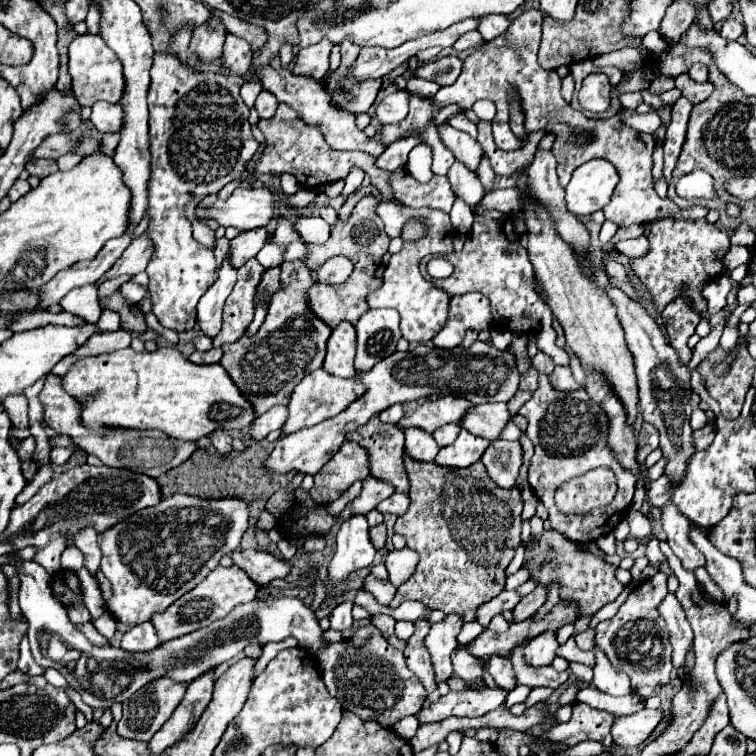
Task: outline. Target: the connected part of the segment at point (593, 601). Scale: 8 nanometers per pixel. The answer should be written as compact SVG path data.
M544 529L540 537L530 535L530 541L524 545L524 549L528 557L528 561L524 561L524 569L530 571L530 581L546 585L548 591L556 583L560 587L560 599L574 601L578 605L578 615L592 617L606 603L614 601L624 589L614 575L614 565L608 565L604 559L586 549L584 543L568 539L564 533L558 533L556 529Z

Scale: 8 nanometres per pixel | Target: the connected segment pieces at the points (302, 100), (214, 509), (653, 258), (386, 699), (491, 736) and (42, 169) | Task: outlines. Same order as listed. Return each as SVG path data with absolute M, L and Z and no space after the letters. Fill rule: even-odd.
M264 67L258 77L260 77L264 89L274 93L280 103L290 105L290 109L294 109L302 117L302 121L318 127L322 131L326 143L332 149L358 149L358 151L364 151L364 153L374 155L374 157L378 157L384 151L384 145L380 143L378 137L366 137L364 131L360 131L356 127L354 115L346 113L344 109L340 109L338 105L334 105L330 101L330 95L322 83L318 83L310 77L296 77L296 75L292 75L292 71L288 67L282 67L280 71L276 71L272 67Z
M172 495L164 497L160 505L142 509L122 523L114 525L98 537L102 549L102 571L110 579L114 595L106 603L108 611L120 622L134 626L150 621L154 613L166 611L176 599L196 587L226 553L232 553L248 527L248 505L242 499L200 499L192 495ZM140 543L154 543L148 549L142 549Z
M662 219L650 223L648 239L650 239L648 253L644 257L632 259L632 269L640 279L644 279L658 309L662 311L672 299L684 295L690 297L694 309L702 313L706 309L706 299L700 295L700 291L706 283L716 279L724 271L722 257L730 247L730 237L716 225L706 223L706 219L700 221ZM682 283L688 283L688 291L680 291Z
M362 627L342 643L332 643L318 653L322 679L328 693L338 703L366 721L394 727L402 717L418 713L426 699L426 691L418 677L406 667L404 653L386 643L382 633L374 627ZM326 667L326 671L324 671Z
M480 728L462 730L465 736L473 737L481 741L490 741L495 743L498 738L498 729L496 728Z
M30 159L26 163L26 171L30 175L36 175L36 177L46 177L46 175L52 175L58 171L58 165L54 159Z

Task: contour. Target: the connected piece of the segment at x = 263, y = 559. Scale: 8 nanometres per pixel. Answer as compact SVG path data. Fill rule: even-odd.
M236 549L232 553L232 559L234 565L244 569L258 585L266 585L272 579L286 577L292 571L290 561L258 549Z

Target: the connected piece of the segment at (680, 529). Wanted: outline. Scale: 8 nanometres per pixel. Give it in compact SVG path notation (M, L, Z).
M668 503L662 507L662 527L668 535L672 551L678 555L686 569L694 571L706 563L704 555L696 549L696 545L690 539L690 521L676 509L676 505Z

